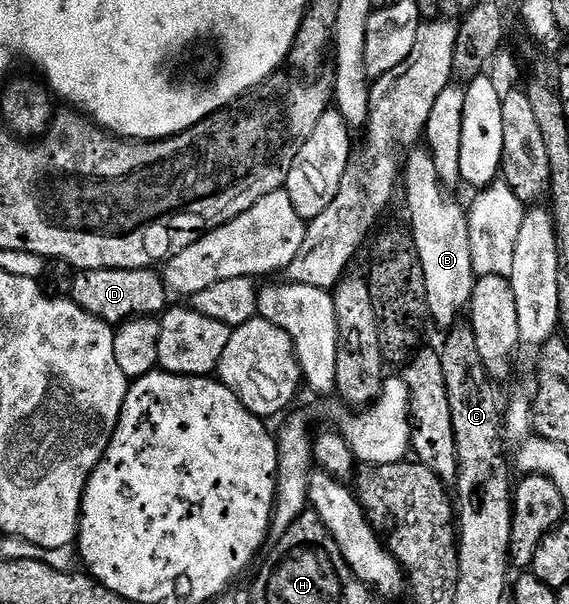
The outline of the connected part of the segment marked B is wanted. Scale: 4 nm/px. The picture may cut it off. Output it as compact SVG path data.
M416 149L411 155L412 160L406 163L402 175L402 191L408 194L408 215L412 218L410 238L422 261L422 273L426 273L429 316L435 326L437 323L452 329L457 326L456 318L469 310L478 278L470 257L468 216L465 208L460 208L444 192L447 190L438 177L438 165L434 165L432 152Z

